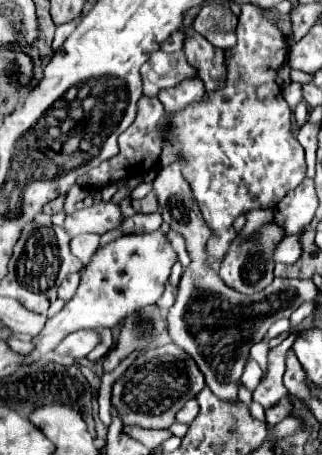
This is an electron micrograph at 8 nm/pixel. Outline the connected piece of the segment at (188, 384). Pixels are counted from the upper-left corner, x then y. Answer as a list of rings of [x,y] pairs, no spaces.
[[[167,343],[141,353],[129,365],[129,369],[113,383],[111,403],[125,427],[169,429],[175,423],[175,413],[203,387],[205,377],[195,361],[191,361],[191,355],[183,353],[183,349],[179,349],[175,343]]]

